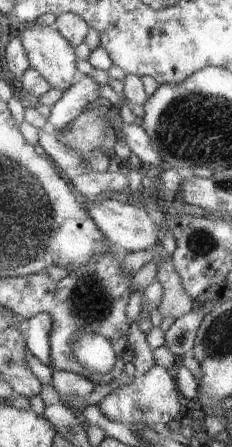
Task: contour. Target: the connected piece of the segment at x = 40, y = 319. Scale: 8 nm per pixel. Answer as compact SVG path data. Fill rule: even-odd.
M41 313L33 319L28 320L29 328L27 332L26 348L31 355L36 357L41 363L49 366L52 364L51 334L53 320L49 313Z

